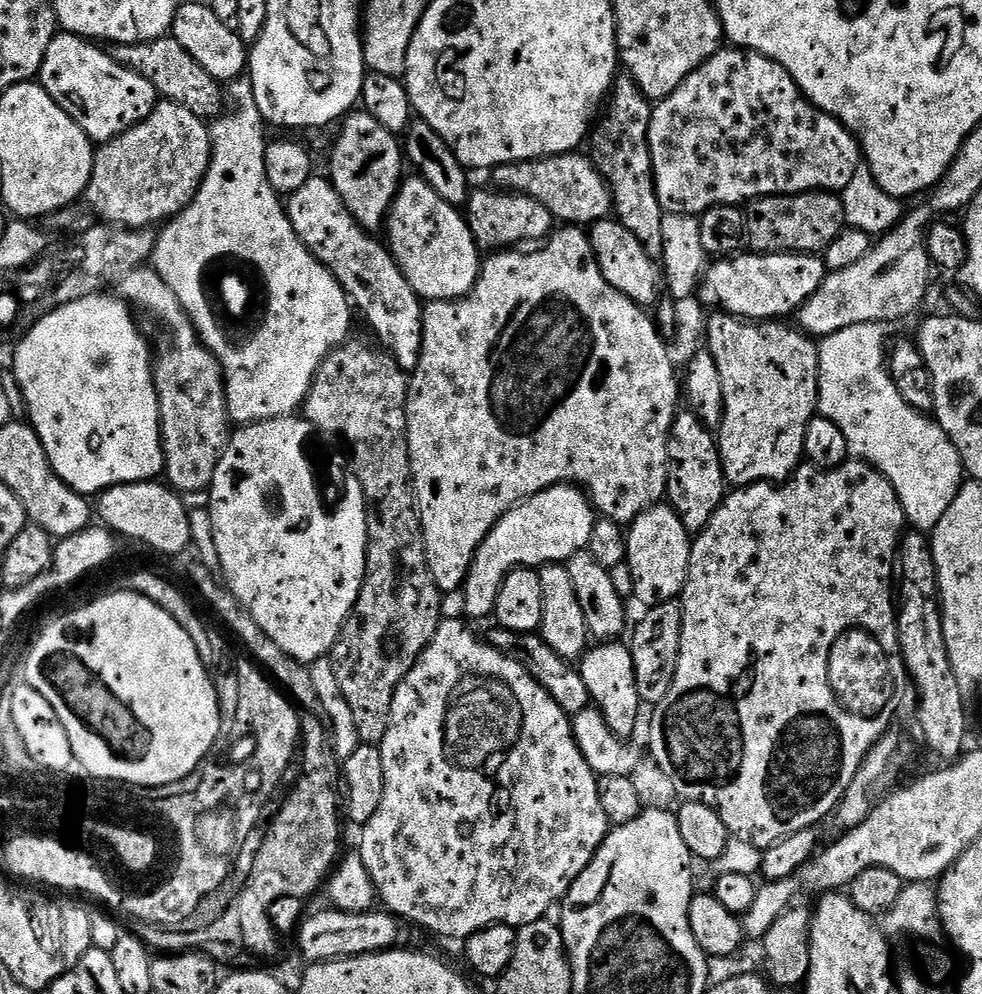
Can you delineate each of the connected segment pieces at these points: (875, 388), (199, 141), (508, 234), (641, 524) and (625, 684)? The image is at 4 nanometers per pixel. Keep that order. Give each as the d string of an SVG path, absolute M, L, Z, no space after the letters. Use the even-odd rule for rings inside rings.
M859 324L846 326L838 334L830 334L819 341L820 350L820 398L819 415L830 418L842 435L846 437L849 457L863 460L880 473L894 486L902 502L905 521L915 531L930 534L942 522L942 514L950 510L950 502L958 494L961 484L965 483L964 463L960 461L954 442L941 430L935 419L914 410L898 394L898 386L888 373L888 354L890 335L888 324Z
M164 100L157 103L155 110L148 115L140 124L136 124L129 132L122 133L121 136L115 136L113 140L101 143L94 152L94 163L92 165L92 177L88 183L86 193L86 203L97 217L103 223L114 224L117 228L152 228L153 226L163 225L165 222L177 216L189 202L198 194L198 190L204 181L204 175L208 172L208 167L212 161L212 133L209 125L203 119L194 114L190 114L190 110L186 110L186 106L178 106L174 102Z
M503 190L492 192L473 191L466 205L466 219L472 237L481 249L512 250L517 246L528 246L533 242L543 242L552 235L554 221L550 210L542 206L542 202L534 202L534 198L513 194Z
M667 503L655 504L653 508L647 508L642 514L638 514L638 518L632 521L627 529L626 535L628 537L628 559L626 562L630 566L634 578L635 603L644 604L645 609L650 609L659 604L676 600L683 593L688 581L693 541L686 526L682 526L682 518L679 514Z
M604 642L599 646L589 647L578 667L582 682L586 682L589 701L599 708L615 736L628 738L640 720L642 701L638 694L638 686L634 682L632 649L627 643L620 643L624 642Z

